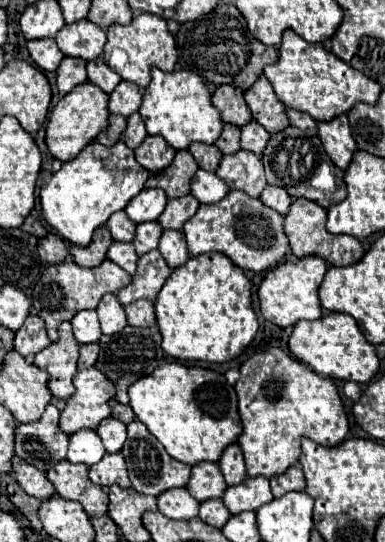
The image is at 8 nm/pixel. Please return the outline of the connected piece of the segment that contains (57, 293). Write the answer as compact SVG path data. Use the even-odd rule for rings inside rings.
M64 260L60 264L48 266L44 270L44 274L40 276L40 280L36 282L36 286L32 290L32 308L46 322L46 332L48 332L50 340L56 340L58 338L56 330L58 330L60 322L70 320L78 310L94 310L98 306L102 294L120 290L122 286L126 286L130 282L130 278L132 276L128 276L128 272L122 270L118 264L114 264L112 260L104 260L96 268L82 268L72 260Z

